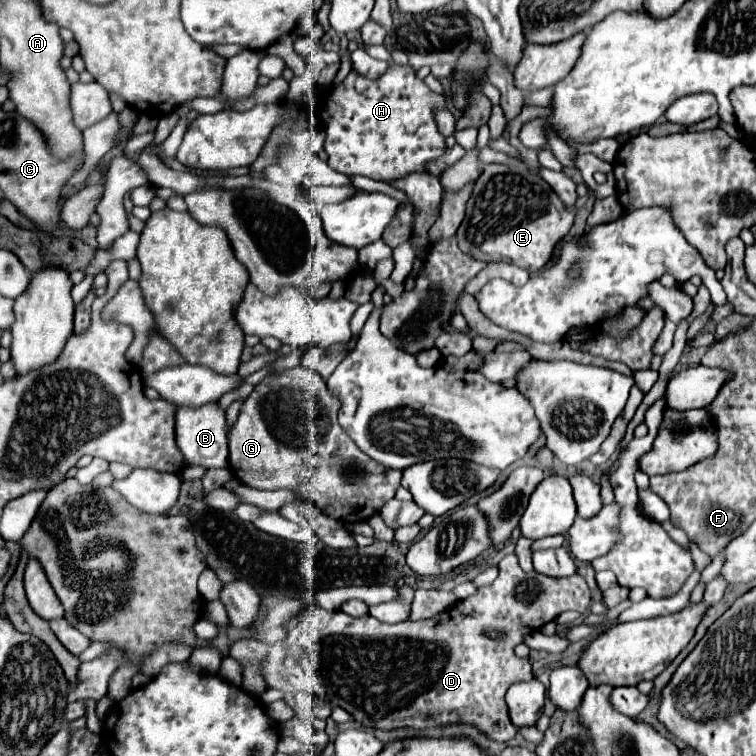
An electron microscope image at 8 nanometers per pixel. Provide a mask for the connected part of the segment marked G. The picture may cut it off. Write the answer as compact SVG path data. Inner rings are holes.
M291 368L263 378L243 402L239 418L229 432L229 468L237 480L257 490L295 490L305 502L327 500L333 506L343 504L355 508L345 522L367 520L381 510L381 506L395 496L401 484L401 470L387 468L367 454L363 454L337 422L339 402L333 398L323 378L309 368Z

